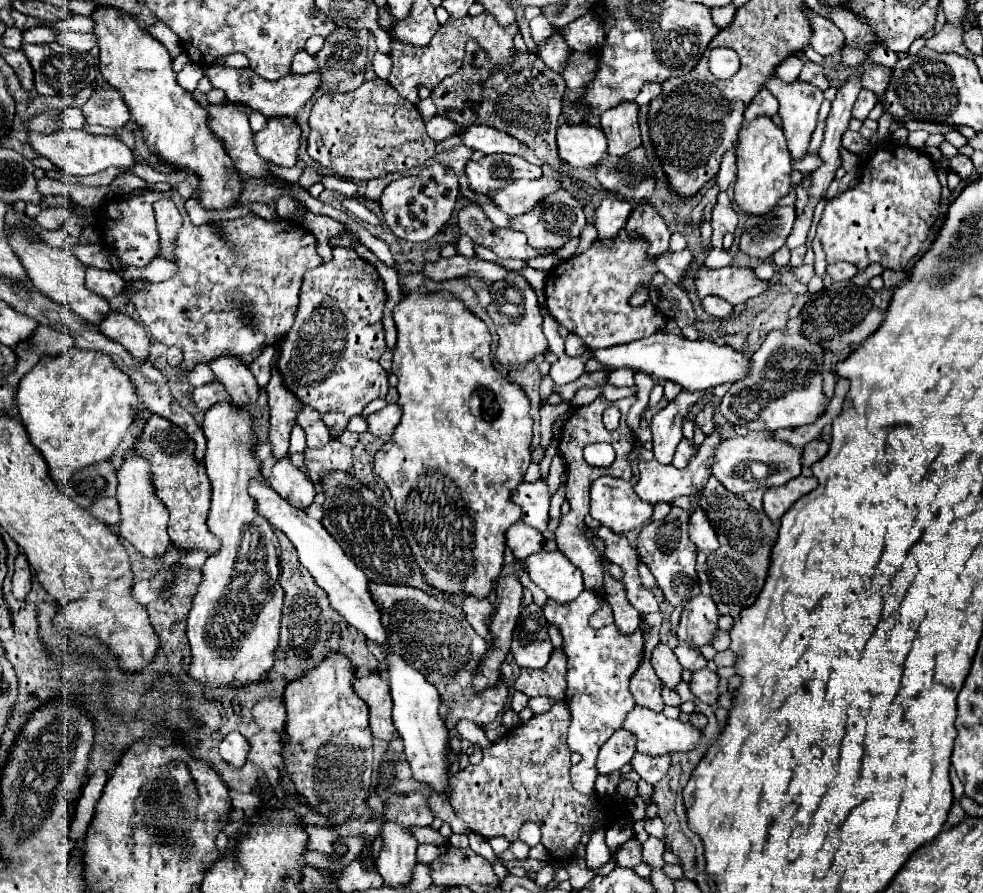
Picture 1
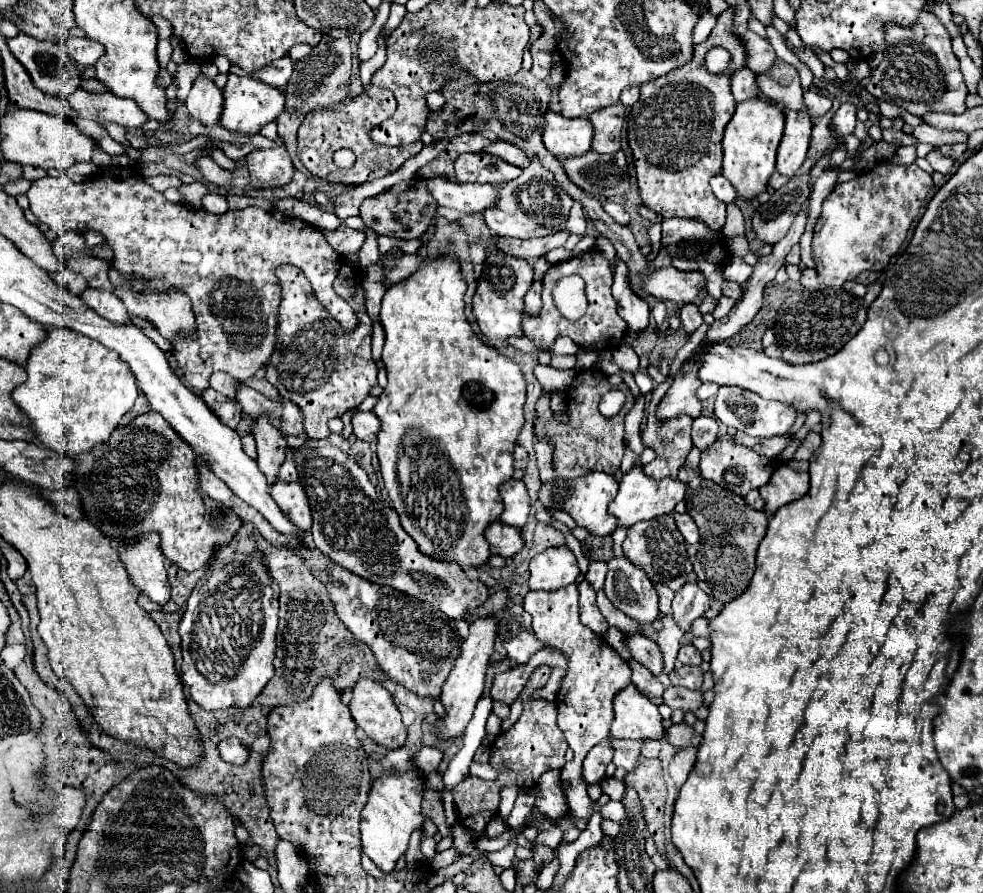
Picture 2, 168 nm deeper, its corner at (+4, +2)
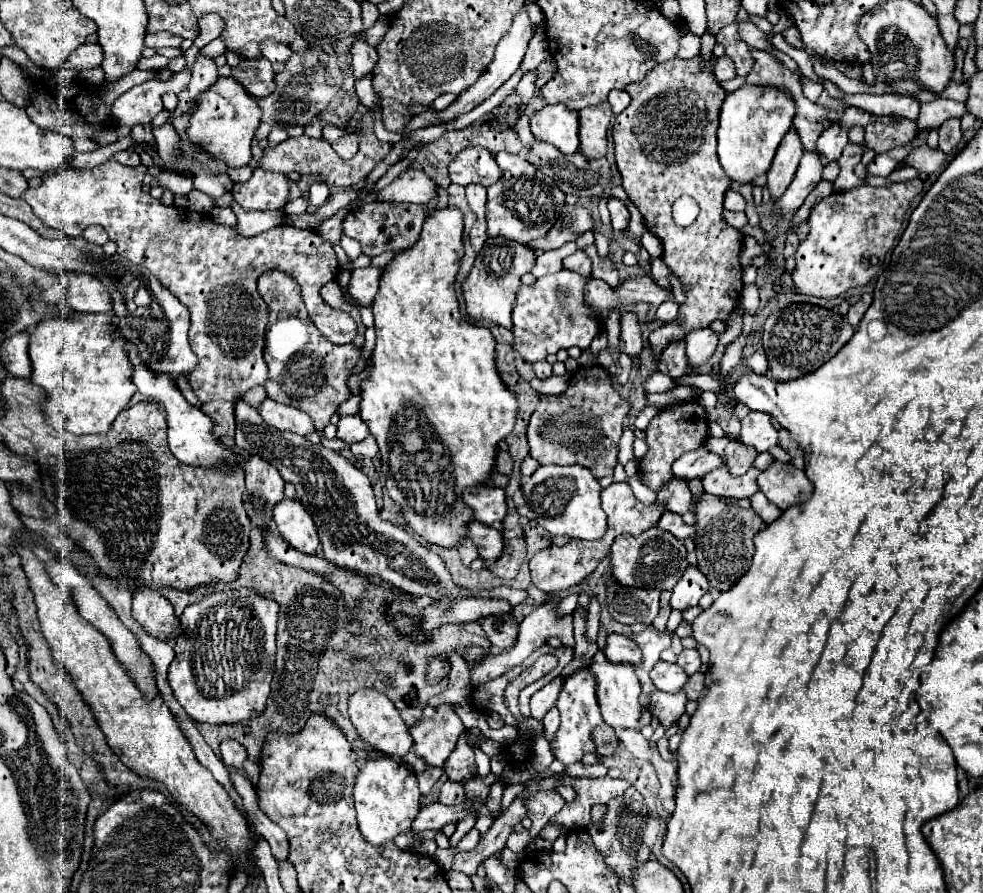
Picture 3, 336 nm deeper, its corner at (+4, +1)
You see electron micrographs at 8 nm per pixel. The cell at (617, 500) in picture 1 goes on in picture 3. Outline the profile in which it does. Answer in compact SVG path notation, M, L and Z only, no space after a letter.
M541 465L521 485L525 505L517 507L521 517L537 521L549 535L567 535L573 539L599 539L607 531L607 519L601 509L601 485L581 465Z

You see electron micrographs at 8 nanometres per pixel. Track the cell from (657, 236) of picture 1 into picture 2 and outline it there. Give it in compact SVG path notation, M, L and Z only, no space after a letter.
M615 258L615 274L613 274L613 298L619 306L619 316L627 322L629 332L645 330L649 324L649 304L639 298L629 284L629 266Z

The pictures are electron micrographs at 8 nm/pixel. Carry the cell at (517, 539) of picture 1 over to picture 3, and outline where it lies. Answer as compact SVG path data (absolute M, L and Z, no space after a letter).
M467 523L467 537L473 541L473 545L479 551L479 557L483 561L495 561L499 559L503 551L503 535L499 529L483 525L483 523Z

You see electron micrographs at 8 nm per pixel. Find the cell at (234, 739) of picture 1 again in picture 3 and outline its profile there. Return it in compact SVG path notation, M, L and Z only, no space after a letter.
M227 739L221 743L219 747L221 751L221 761L227 765L227 767L233 767L233 769L241 769L243 761L247 759L247 751L243 745L239 745L237 741L233 739Z

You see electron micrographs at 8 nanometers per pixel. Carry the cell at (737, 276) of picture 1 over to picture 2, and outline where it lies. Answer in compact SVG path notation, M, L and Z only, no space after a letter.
M667 266L647 276L645 290L655 298L689 304L699 296L701 290L705 290L705 284L707 280L699 270L683 272L683 270L677 270L675 266Z

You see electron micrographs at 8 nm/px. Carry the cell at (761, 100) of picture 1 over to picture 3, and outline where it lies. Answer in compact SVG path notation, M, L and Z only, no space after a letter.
M727 55L715 57L713 75L715 75L717 81L725 81L725 79L733 79L735 77L735 65L731 63L731 59Z

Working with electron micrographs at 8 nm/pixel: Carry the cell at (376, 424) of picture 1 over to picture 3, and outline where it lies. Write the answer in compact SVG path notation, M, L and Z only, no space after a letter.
M357 415L351 417L341 417L339 425L337 425L337 439L345 441L347 445L359 443L369 435L369 427L363 423L363 419L359 419Z

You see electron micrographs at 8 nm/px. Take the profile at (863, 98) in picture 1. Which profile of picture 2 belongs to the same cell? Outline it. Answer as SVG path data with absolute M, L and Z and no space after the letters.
M843 102L839 106L839 110L835 112L835 118L833 118L837 136L839 138L845 138L847 134L851 134L853 128L855 128L855 122L857 122L857 104Z

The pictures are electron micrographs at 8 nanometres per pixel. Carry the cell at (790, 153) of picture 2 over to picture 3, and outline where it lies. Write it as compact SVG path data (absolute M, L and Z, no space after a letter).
M791 127L791 131L783 137L783 141L775 153L775 159L767 171L767 189L769 189L773 201L777 201L789 187L789 183L797 171L797 163L799 163L801 155L803 155L801 139L799 139L797 131Z

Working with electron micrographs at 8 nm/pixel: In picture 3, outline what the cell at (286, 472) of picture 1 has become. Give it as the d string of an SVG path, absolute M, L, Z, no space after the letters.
M283 499L275 507L275 523L279 535L297 551L315 555L319 547L317 529L311 515L297 499Z

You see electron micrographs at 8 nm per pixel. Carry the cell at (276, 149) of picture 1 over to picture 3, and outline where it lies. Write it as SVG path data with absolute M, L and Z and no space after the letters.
M257 167L253 177L247 183L237 183L231 193L245 211L283 209L289 195L289 181L283 173L271 173Z

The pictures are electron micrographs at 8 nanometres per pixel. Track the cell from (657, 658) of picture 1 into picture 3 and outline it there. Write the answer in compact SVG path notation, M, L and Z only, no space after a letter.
M619 633L607 635L607 645L603 647L603 653L613 663L635 665L641 661L641 651L637 649L635 641L631 641L625 635L619 635Z

